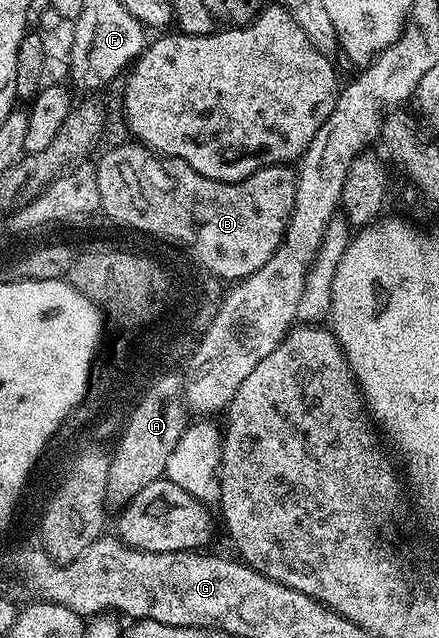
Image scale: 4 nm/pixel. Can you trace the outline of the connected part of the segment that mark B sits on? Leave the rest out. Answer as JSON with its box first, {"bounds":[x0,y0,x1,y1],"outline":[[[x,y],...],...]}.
{"bounds":[95,142,297,282],"outline":[[[140,142],[132,143],[111,149],[95,164],[99,178],[101,212],[109,215],[114,225],[131,228],[180,246],[202,264],[200,267],[206,273],[216,276],[222,282],[246,280],[275,254],[285,237],[285,227],[289,224],[297,193],[297,173],[292,167],[272,164],[269,168],[259,169],[246,180],[228,184],[200,176],[195,170],[191,170],[191,166],[187,166],[187,162],[176,160],[174,156],[160,155]]]}

